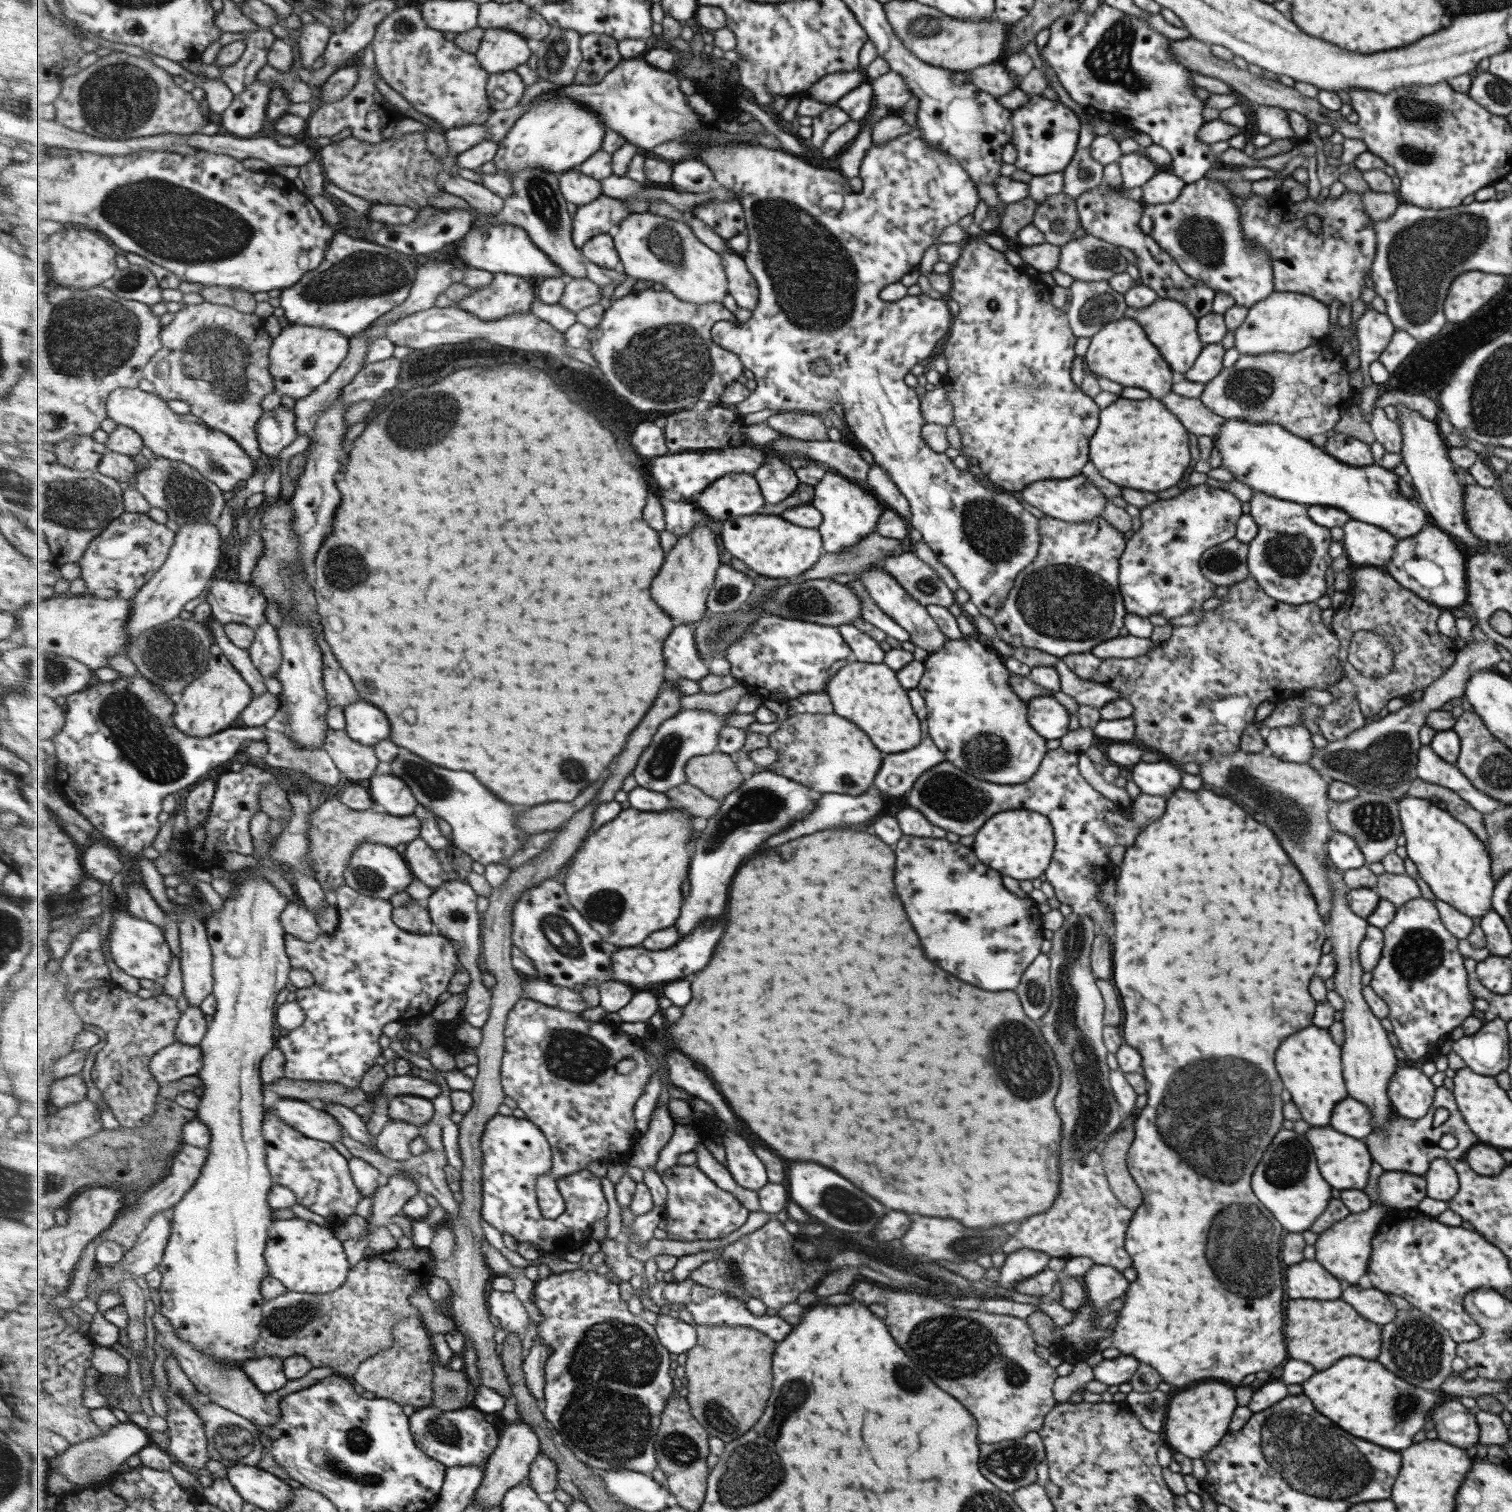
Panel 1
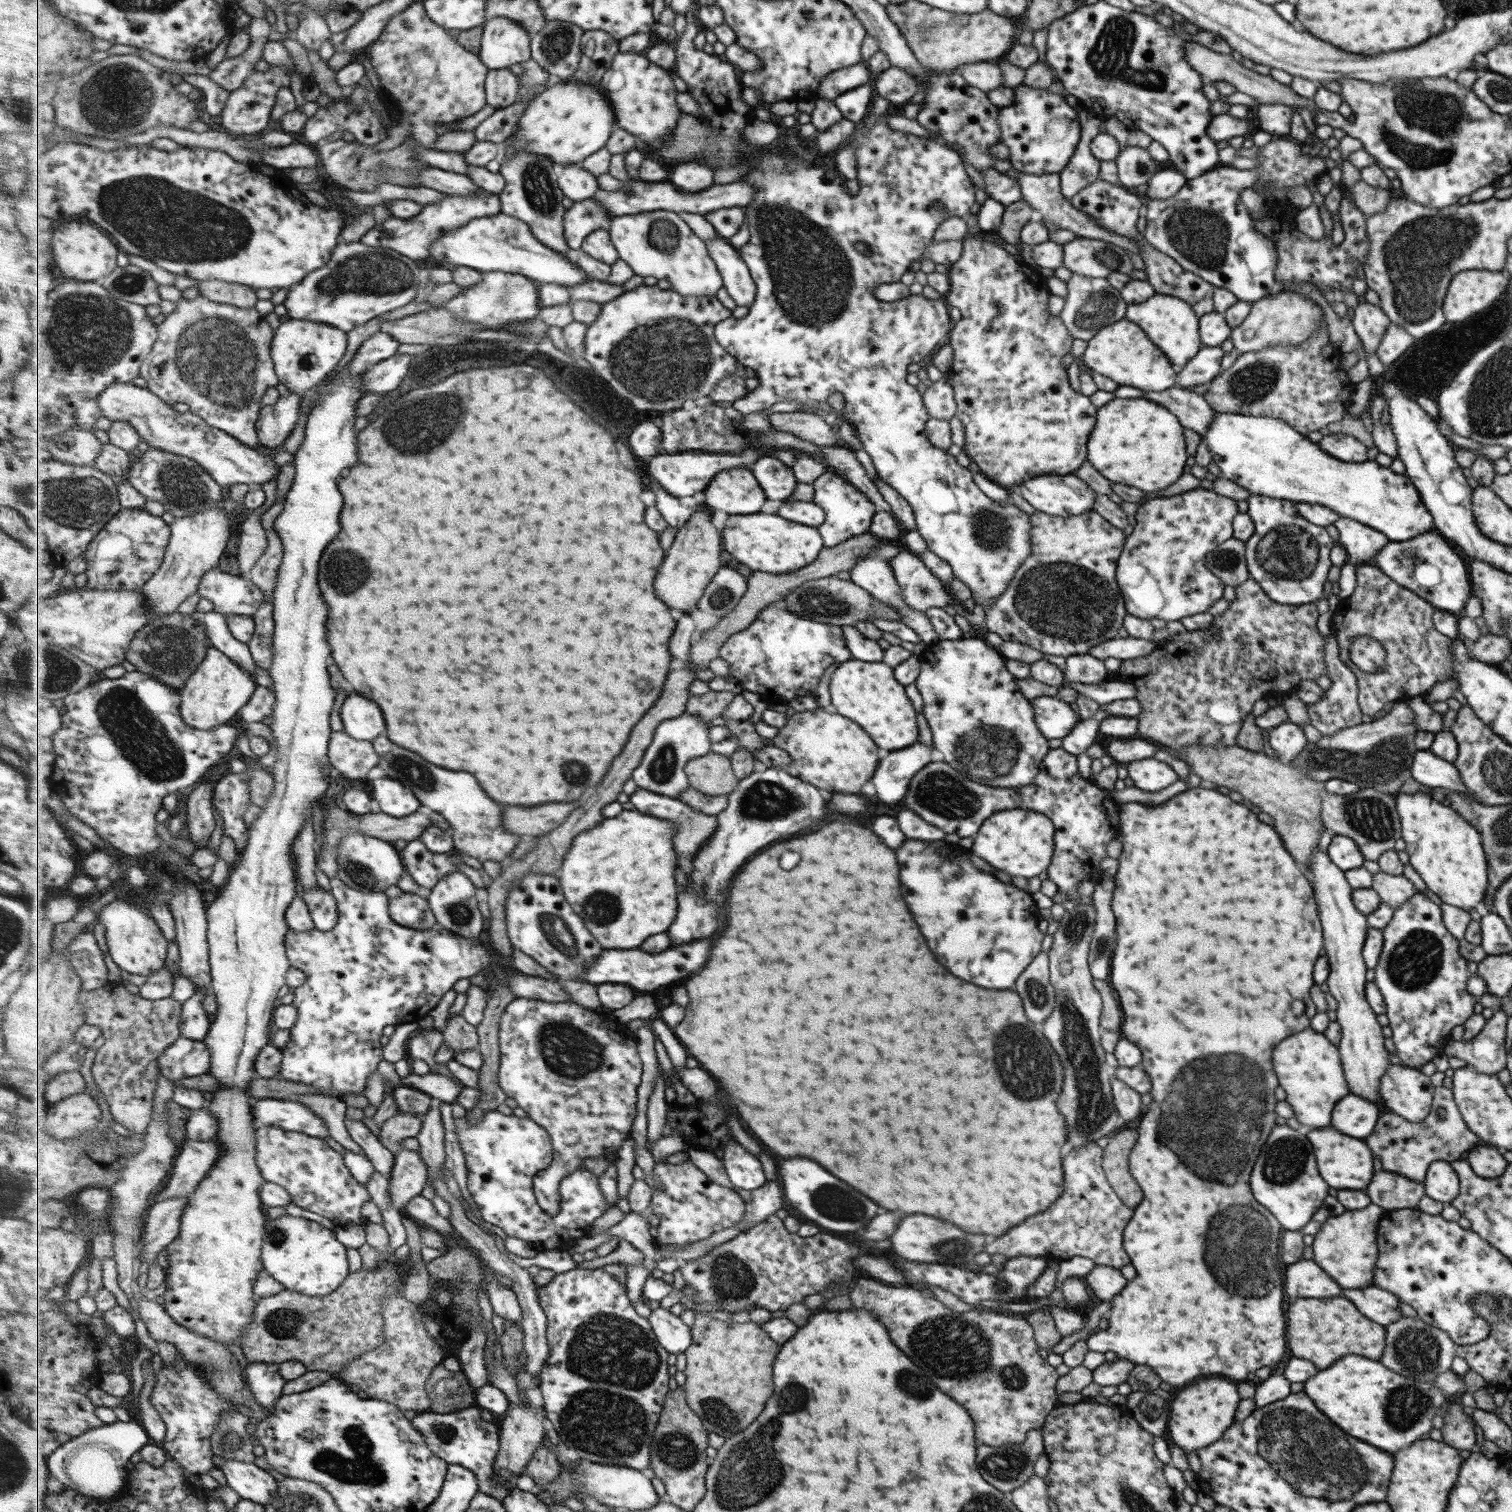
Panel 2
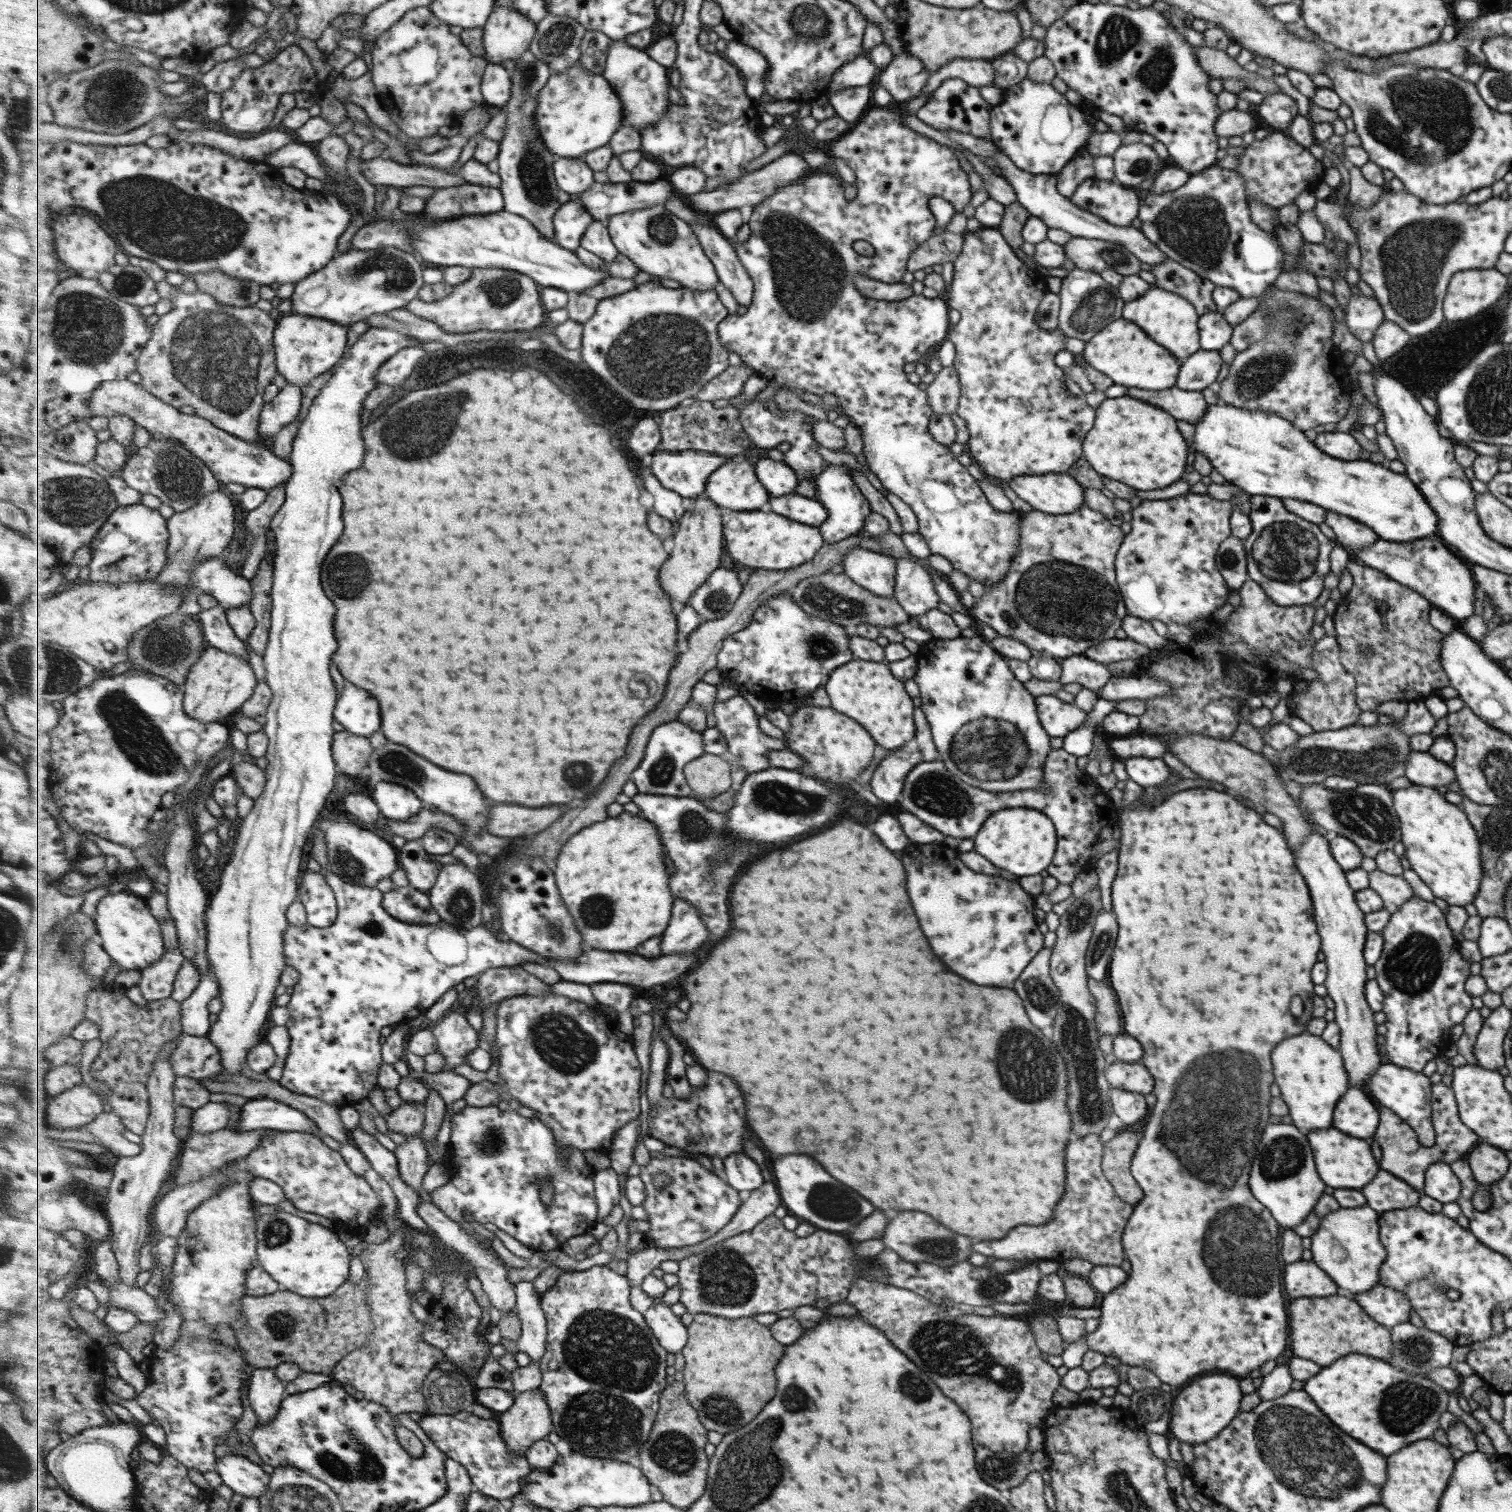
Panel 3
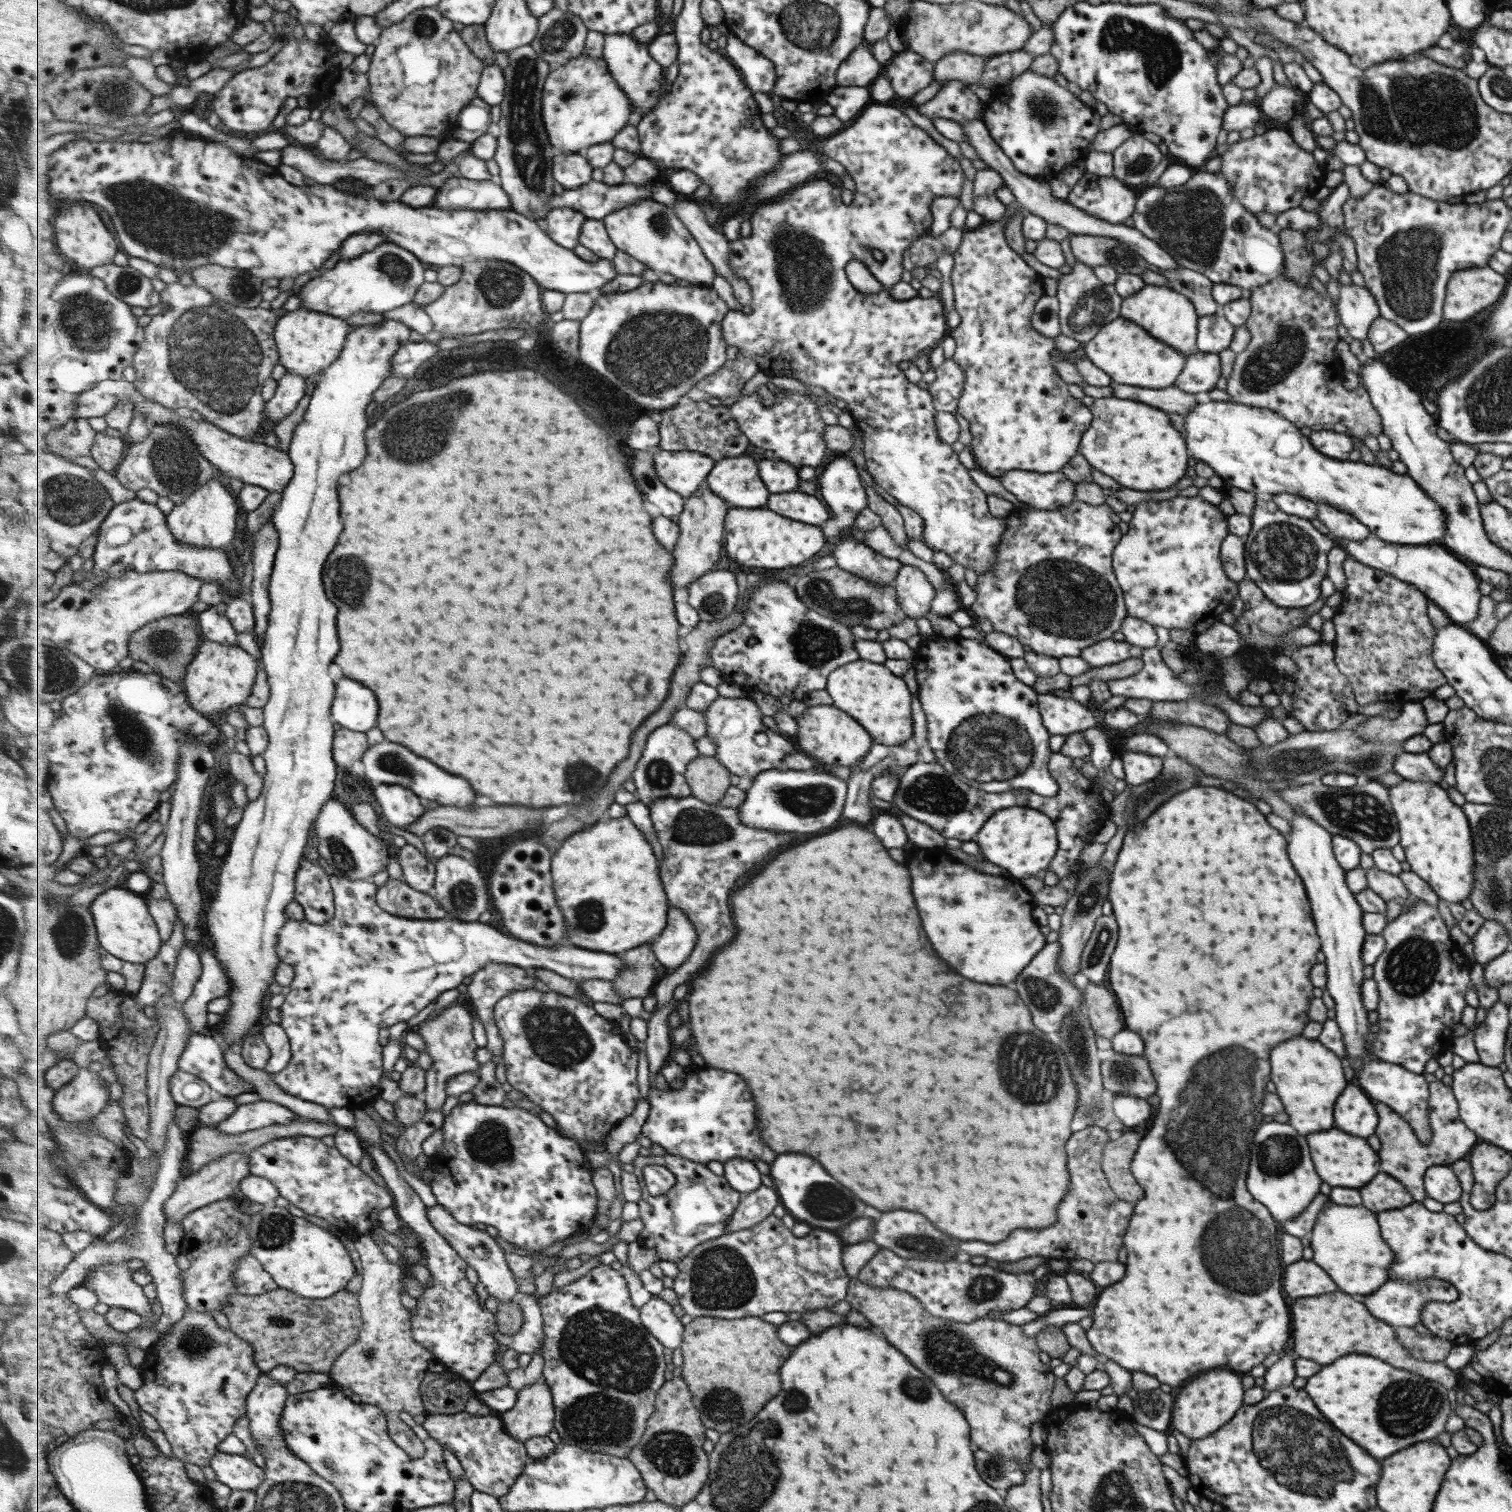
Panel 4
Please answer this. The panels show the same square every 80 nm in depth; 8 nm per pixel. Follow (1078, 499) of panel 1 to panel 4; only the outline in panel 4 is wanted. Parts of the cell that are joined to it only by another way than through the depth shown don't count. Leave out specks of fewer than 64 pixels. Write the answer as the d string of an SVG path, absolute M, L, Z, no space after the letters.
M1011 470L1003 476L999 476L999 484L1011 492L1017 500L1029 504L1033 509L1037 510L1059 510L1070 506L1074 502L1073 486L1069 479L1061 472L1021 472L1021 470Z

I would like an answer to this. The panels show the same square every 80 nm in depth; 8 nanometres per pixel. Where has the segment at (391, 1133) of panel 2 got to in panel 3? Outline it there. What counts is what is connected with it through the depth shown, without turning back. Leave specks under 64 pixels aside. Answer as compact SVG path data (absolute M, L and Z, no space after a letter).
M405 1101L397 1110L386 1117L386 1121L390 1132L398 1132L407 1137L420 1134L426 1123L424 1105Z

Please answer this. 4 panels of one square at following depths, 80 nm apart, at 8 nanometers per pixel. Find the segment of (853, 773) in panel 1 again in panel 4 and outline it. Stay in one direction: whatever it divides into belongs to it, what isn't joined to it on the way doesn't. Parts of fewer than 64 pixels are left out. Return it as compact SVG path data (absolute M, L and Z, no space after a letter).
M832 705L807 707L803 714L795 718L795 723L797 723L797 730L792 738L793 743L797 751L816 760L816 770L831 772L830 767L834 764L849 769L858 766L872 744L872 738L858 722L851 720L849 716L845 716L845 712Z

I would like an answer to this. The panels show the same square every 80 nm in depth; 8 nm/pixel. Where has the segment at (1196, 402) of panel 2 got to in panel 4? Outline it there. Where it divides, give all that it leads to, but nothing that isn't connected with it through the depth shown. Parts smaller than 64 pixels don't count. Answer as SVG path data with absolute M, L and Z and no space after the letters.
M1110 381L1113 397L1139 400L1151 404L1163 412L1173 412L1185 416L1192 406L1200 400L1198 395L1179 390L1174 384L1165 388L1135 388L1135 386L1121 386Z

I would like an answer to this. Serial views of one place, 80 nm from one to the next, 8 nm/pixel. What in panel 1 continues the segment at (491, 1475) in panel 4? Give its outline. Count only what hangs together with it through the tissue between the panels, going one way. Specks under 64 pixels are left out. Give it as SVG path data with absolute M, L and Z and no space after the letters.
M431 1404L429 1407L415 1410L410 1417L410 1425L420 1448L426 1450L426 1453L433 1460L446 1464L447 1468L479 1465L486 1470L486 1464L500 1444L501 1424L487 1422L485 1413L473 1405L459 1410L443 1410Z

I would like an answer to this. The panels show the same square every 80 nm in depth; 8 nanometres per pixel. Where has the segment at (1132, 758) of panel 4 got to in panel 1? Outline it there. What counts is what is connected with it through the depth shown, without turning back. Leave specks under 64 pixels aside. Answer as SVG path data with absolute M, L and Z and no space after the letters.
M1165 759L1156 762L1139 761L1128 767L1131 780L1140 792L1151 796L1163 796L1179 788L1181 774Z

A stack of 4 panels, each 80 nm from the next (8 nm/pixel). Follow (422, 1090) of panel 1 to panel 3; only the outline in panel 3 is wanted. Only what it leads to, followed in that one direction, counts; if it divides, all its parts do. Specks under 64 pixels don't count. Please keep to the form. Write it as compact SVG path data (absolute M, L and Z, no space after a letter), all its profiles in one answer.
M439 1071L438 1073L419 1073L418 1078L429 1088L438 1090L446 1104L453 1104L467 1094L468 1088L473 1085L467 1078L453 1073L453 1071Z

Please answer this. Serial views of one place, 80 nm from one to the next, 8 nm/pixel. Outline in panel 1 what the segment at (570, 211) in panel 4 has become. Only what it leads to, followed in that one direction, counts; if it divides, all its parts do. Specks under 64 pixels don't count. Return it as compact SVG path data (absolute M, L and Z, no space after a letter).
M601 195L593 202L578 207L574 218L574 242L580 249L599 234L614 233L626 219L631 208L622 199Z

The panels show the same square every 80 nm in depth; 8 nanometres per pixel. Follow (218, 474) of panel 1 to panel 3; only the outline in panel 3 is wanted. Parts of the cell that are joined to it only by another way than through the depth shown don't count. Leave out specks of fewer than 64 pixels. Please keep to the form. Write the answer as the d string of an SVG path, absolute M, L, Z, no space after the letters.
M127 379L106 381L94 391L88 406L92 416L109 417L123 414L130 416L136 424L144 426L152 434L152 438L178 440L187 450L206 462L223 485L236 482L246 487L269 491L277 484L285 480L287 482L294 471L289 459L278 456L266 447L233 436L222 428L217 428L197 412L193 414L179 412L178 408L151 394L141 382L135 383Z

